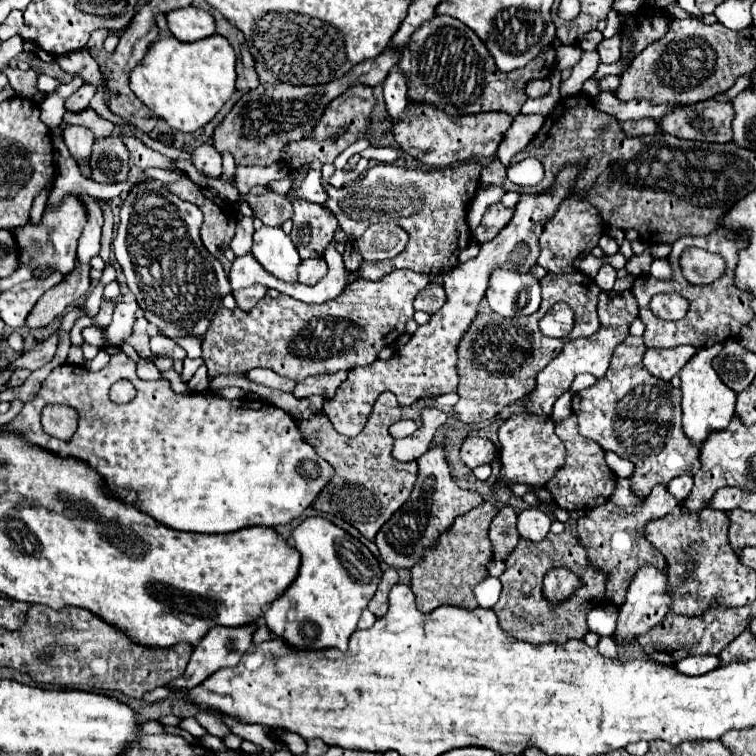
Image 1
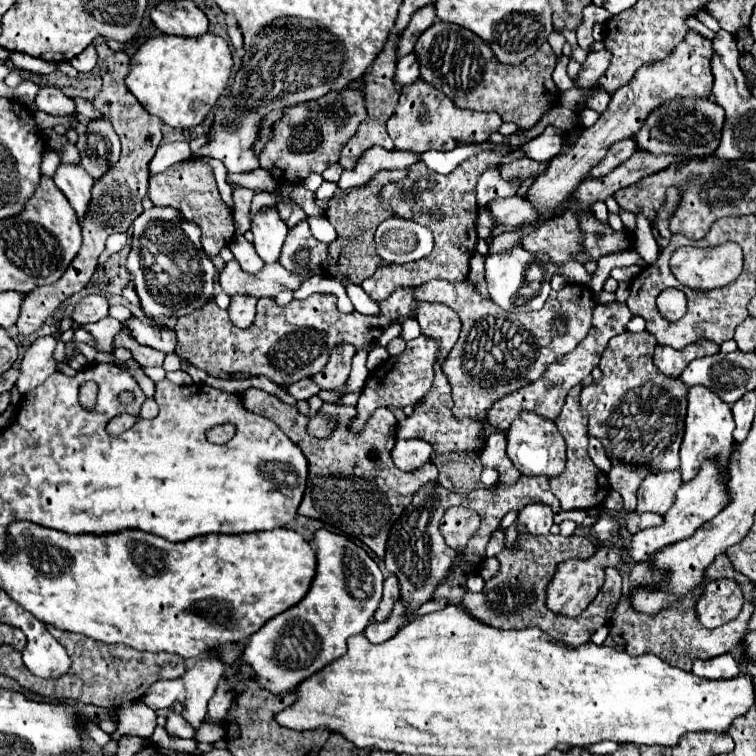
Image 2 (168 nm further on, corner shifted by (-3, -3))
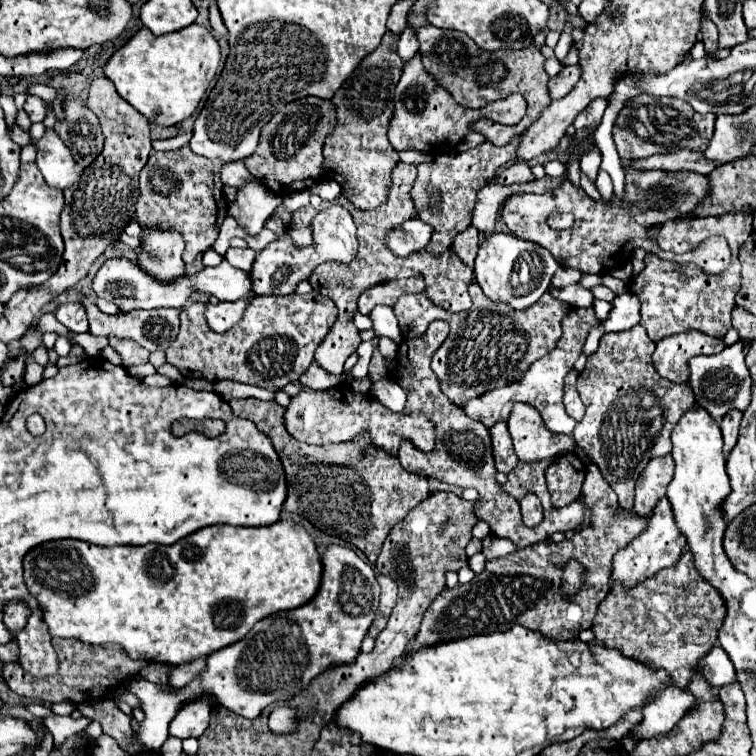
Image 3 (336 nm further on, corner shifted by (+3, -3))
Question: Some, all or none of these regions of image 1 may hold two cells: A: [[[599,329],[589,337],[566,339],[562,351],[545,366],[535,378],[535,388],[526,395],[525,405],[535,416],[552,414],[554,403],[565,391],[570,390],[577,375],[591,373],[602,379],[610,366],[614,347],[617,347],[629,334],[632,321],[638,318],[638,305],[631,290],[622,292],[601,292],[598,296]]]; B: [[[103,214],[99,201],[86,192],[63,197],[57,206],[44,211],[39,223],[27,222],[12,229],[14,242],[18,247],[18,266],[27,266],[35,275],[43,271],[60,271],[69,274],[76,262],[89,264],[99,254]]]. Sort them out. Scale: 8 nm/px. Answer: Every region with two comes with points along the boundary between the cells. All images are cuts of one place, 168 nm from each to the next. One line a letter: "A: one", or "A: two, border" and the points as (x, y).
A: one
B: two, border (76, 195), (85, 213), (85, 223), (81, 228), (75, 252), (76, 261)

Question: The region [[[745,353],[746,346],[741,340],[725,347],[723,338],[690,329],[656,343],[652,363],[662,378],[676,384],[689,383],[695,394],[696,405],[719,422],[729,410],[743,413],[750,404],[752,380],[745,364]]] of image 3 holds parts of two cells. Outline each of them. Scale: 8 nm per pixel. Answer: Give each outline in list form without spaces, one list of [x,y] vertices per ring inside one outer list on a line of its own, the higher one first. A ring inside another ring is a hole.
[[[690,329],[656,343],[652,363],[658,374],[676,384],[689,383],[689,361],[698,355],[712,355],[724,350],[723,338]]]
[[[740,340],[720,353],[698,355],[689,361],[689,386],[695,394],[696,405],[704,408],[716,422],[722,420],[729,410],[745,412],[750,404],[752,380],[745,364],[745,353],[745,343]]]

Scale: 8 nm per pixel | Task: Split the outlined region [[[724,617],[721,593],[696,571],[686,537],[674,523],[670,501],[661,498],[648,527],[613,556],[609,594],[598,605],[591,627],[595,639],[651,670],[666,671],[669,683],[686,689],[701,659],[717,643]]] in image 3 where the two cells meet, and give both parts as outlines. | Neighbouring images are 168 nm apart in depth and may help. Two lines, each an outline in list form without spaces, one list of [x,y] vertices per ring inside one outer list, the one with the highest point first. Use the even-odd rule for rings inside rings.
[[[666,497],[661,498],[652,510],[648,527],[643,530],[642,534],[631,540],[628,546],[621,548],[614,554],[609,589],[616,585],[623,586],[623,589],[631,589],[645,582],[647,578],[654,577],[660,570],[676,565],[686,548],[686,537],[680,533],[676,523],[674,523],[670,501]]]
[[[686,548],[676,565],[660,570],[645,582],[631,589],[623,589],[621,585],[609,589],[605,600],[598,605],[591,630],[595,639],[605,648],[617,650],[625,658],[632,658],[642,665],[649,666],[651,670],[666,671],[669,683],[686,689],[690,678],[693,678],[695,668],[700,666],[701,659],[709,653],[714,643],[717,643],[718,630],[722,627],[724,617],[726,605],[721,593],[705,582],[696,571],[692,553]]]

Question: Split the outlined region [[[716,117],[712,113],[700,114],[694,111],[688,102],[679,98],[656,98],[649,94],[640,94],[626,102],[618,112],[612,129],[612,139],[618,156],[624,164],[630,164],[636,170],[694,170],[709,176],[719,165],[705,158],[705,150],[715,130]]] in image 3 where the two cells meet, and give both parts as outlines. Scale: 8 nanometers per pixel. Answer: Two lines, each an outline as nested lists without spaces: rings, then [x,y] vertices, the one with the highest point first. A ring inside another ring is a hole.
[[[640,94],[626,102],[618,112],[612,129],[612,139],[624,164],[649,158],[654,154],[682,149],[705,152],[715,130],[716,117],[712,113],[700,114],[694,111],[688,102],[679,98],[656,98],[649,94]]]
[[[682,149],[662,154],[654,154],[649,158],[634,160],[631,164],[636,170],[665,170],[677,172],[679,170],[694,170],[704,176],[709,176],[719,165],[716,161],[705,158],[705,152],[698,150]]]

